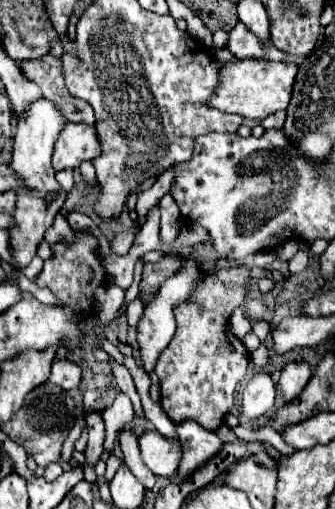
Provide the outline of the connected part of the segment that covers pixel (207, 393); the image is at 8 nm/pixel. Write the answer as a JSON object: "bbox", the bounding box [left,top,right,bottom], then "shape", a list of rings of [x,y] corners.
{"bbox":[154,266,250,432],"shape":[[[244,266],[210,272],[200,280],[198,292],[174,308],[178,328],[154,368],[160,378],[160,404],[172,422],[194,420],[214,432],[234,406],[234,390],[246,374],[250,356],[242,340],[232,334],[228,320],[232,310],[244,302],[248,278],[250,272]]]}

